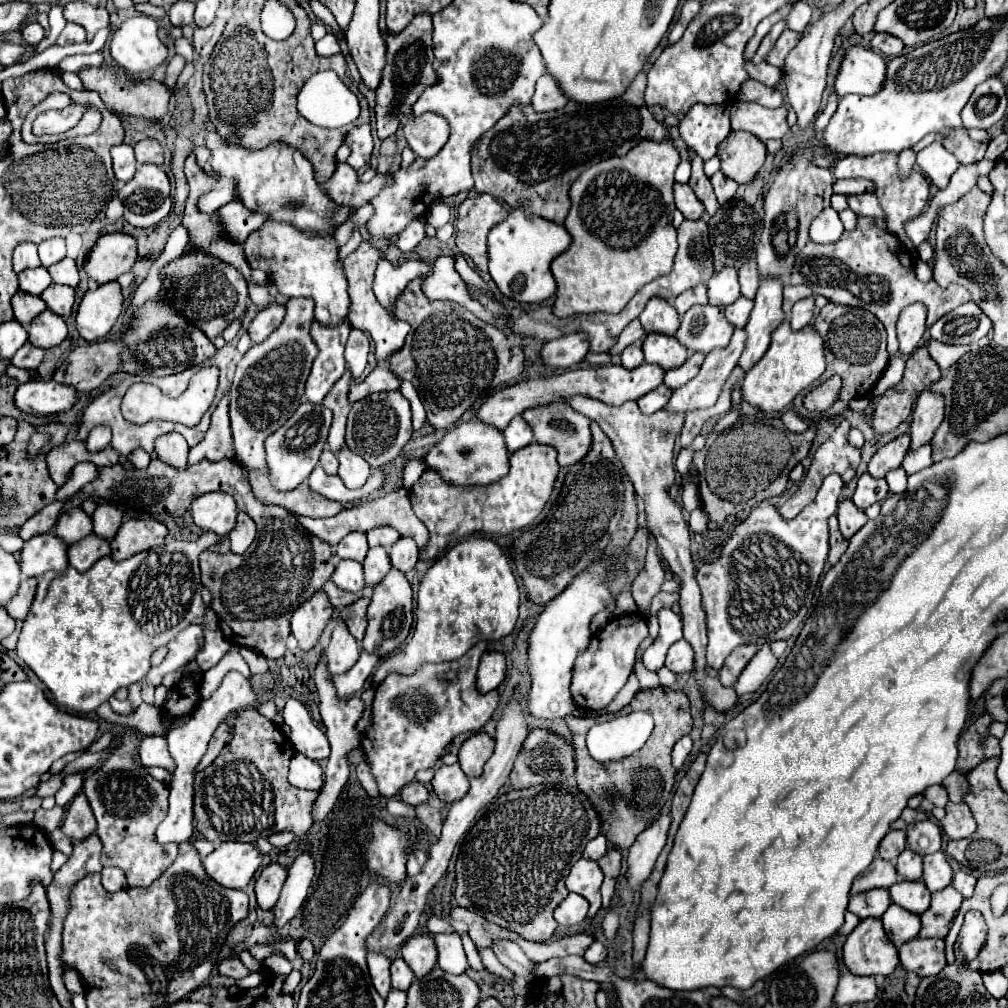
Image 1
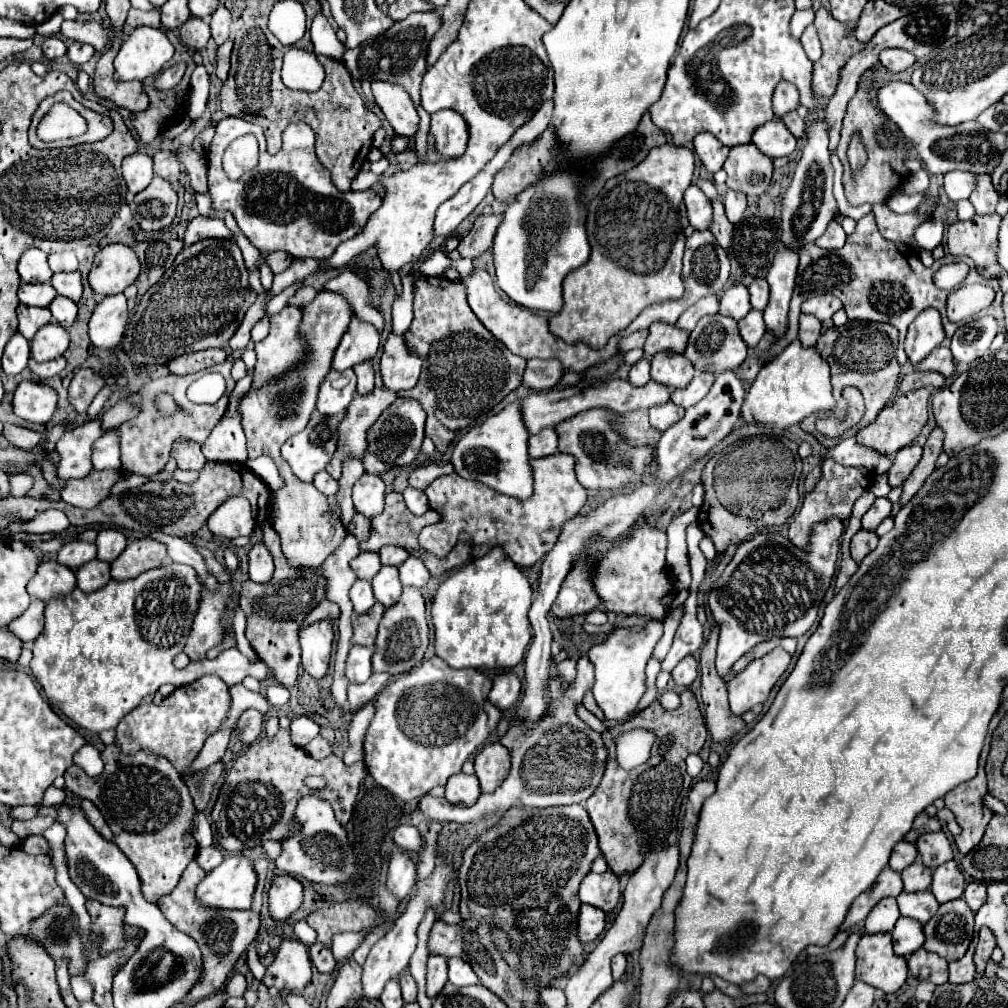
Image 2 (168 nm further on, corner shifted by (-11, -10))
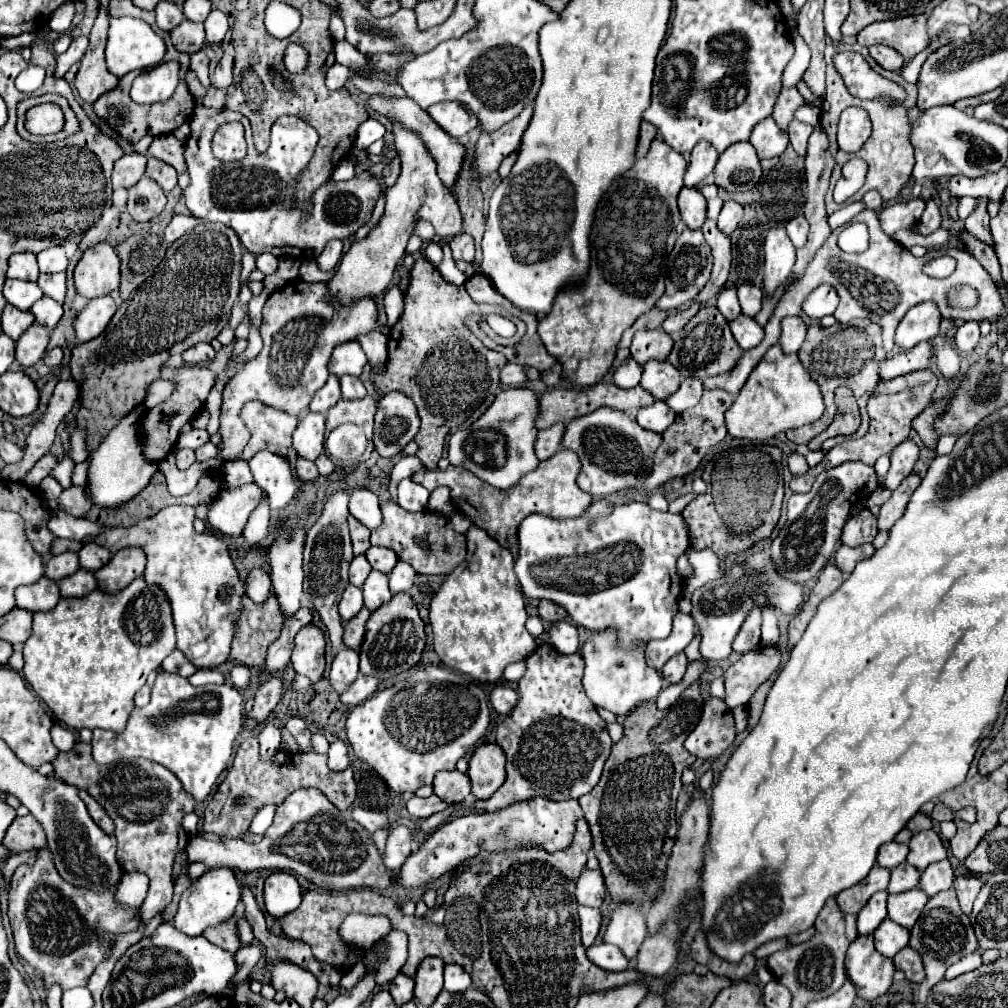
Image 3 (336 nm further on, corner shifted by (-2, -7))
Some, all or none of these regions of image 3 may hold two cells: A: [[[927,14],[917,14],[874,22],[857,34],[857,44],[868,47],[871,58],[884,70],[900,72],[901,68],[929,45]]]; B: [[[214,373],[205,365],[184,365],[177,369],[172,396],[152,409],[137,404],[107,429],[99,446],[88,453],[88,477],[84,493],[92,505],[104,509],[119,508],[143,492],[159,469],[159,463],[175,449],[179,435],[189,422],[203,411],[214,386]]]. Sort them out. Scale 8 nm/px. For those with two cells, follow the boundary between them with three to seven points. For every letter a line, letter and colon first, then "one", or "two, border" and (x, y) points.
A: two, border (868, 47), (872, 44), (890, 45), (901, 55), (905, 63)
B: two, border (149, 409), (140, 420), (143, 453), (149, 459), (158, 463)

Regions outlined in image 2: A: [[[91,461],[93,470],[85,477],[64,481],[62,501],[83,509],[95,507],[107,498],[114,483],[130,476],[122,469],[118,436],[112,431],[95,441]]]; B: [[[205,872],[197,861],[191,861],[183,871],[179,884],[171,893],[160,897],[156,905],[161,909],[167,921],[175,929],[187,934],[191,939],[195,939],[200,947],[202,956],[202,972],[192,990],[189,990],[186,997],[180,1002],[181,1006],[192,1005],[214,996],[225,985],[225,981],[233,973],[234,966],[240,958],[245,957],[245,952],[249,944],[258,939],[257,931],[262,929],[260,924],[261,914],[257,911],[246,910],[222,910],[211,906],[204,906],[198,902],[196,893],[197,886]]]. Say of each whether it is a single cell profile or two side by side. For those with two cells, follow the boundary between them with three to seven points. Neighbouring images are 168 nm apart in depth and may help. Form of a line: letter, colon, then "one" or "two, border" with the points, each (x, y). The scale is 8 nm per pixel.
A: two, border (121, 468), (107, 469), (93, 469)
B: one

